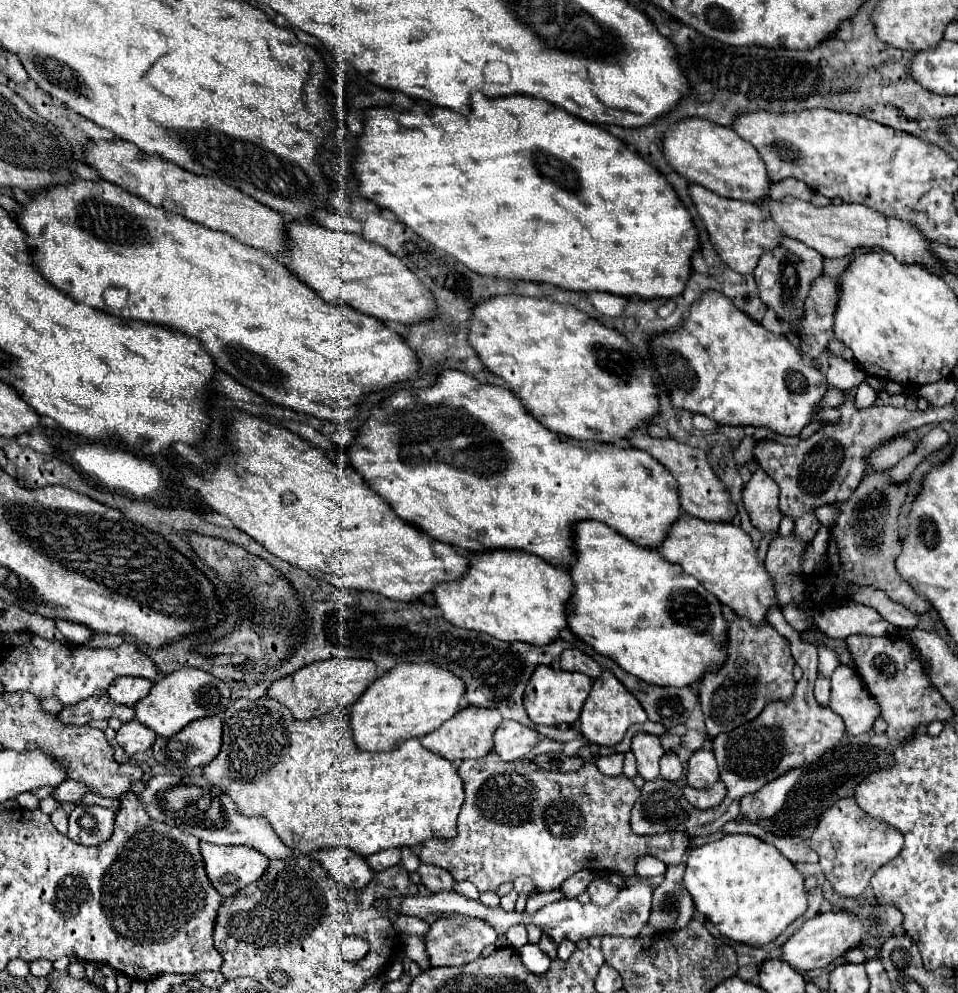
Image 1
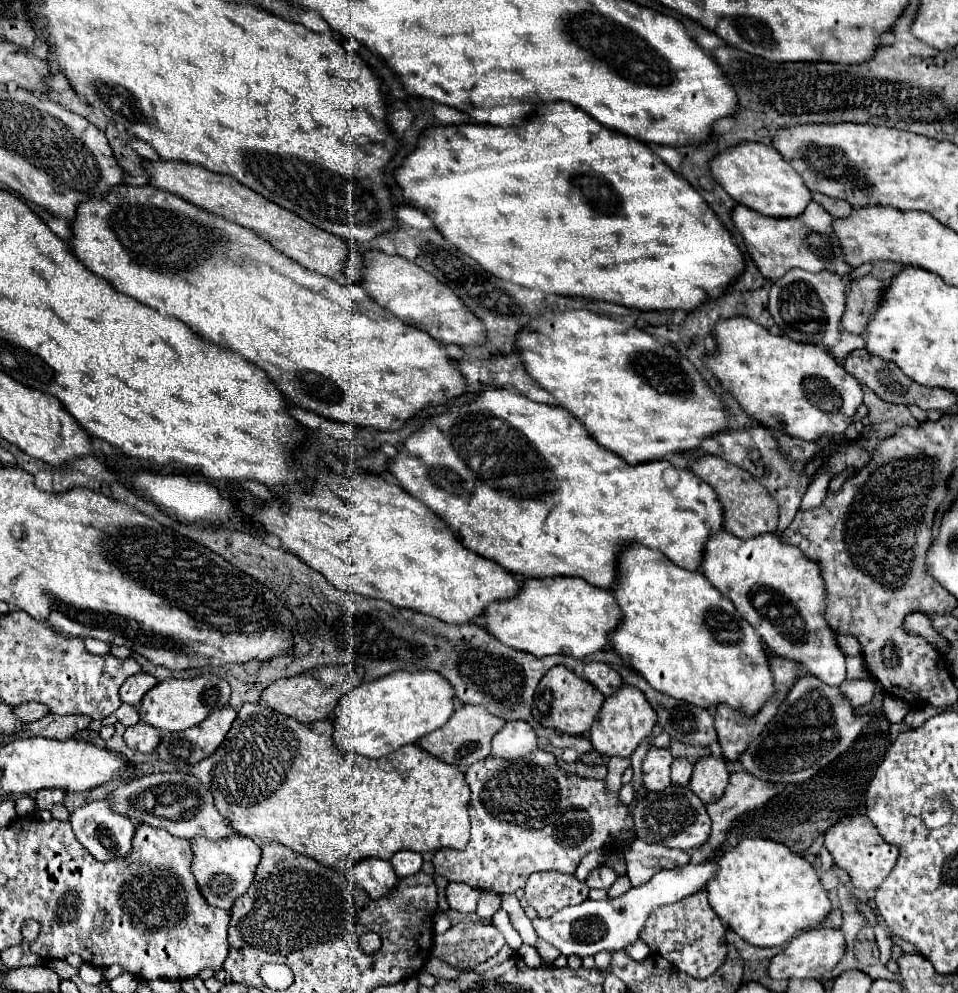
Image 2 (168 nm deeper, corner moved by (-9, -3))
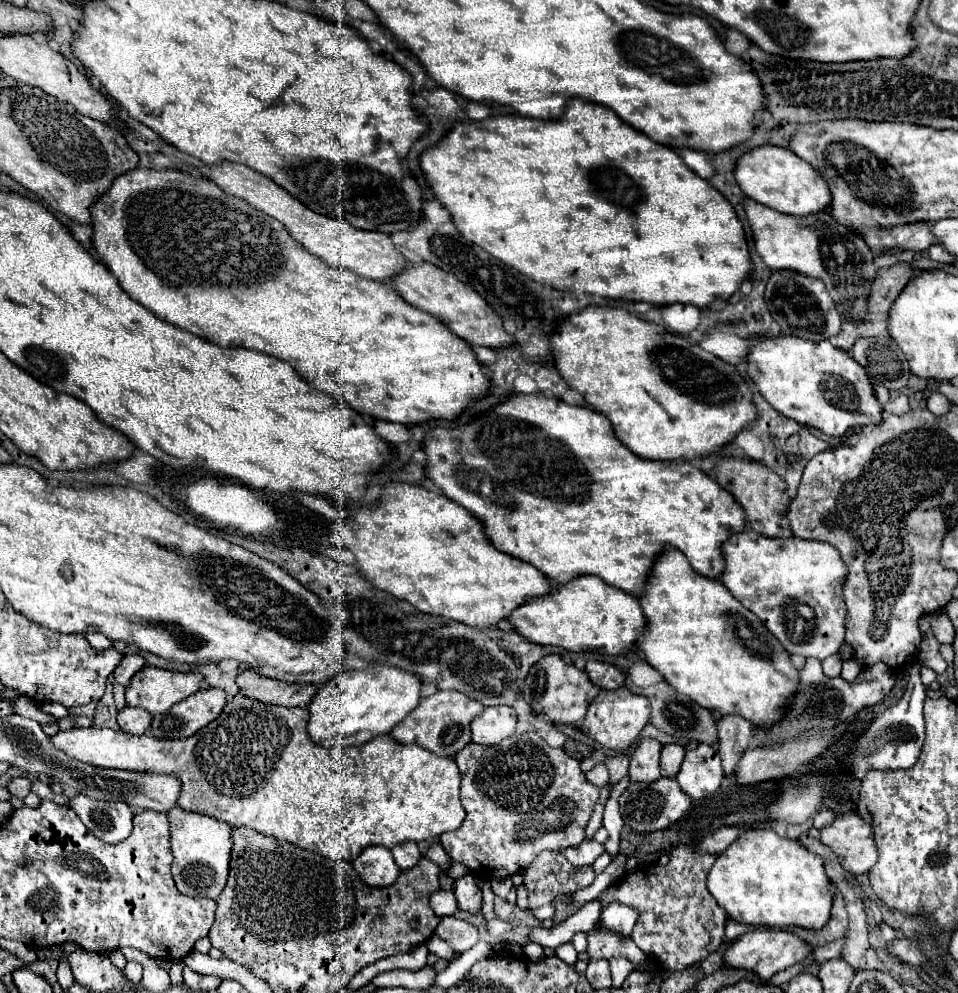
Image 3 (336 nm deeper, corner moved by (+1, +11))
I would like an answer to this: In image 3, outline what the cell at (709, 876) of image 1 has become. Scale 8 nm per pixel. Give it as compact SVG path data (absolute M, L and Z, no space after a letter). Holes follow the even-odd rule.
M772 828L742 830L740 840L734 840L716 856L706 884L718 906L722 906L732 920L768 928L784 928L792 924L802 928L822 928L828 922L834 896L822 858L808 852L796 840L780 838Z

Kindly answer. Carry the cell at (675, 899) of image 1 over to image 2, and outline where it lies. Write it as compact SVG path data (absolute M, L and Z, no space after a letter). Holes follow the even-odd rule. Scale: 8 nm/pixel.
M744 770L734 772L734 774L730 776L730 784L728 784L724 796L722 796L718 802L706 806L708 816L710 816L710 820L712 820L712 834L710 834L710 840L708 840L704 846L700 846L700 848L696 848L696 850L690 852L692 862L706 862L706 858L716 858L716 856L718 856L718 846L724 842L724 832L732 826L732 822L734 822L740 814L764 806L764 804L766 804L772 796L776 796L776 794L778 794L778 786L776 786L776 784L766 782L766 780L760 780L760 778L754 778L750 772L744 772Z

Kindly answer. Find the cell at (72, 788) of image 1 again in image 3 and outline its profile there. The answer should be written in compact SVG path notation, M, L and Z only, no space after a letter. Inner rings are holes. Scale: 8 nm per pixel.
M20 776L20 778L14 778L10 784L8 784L8 792L16 798L26 798L28 792L32 788L32 782L26 778L26 776Z

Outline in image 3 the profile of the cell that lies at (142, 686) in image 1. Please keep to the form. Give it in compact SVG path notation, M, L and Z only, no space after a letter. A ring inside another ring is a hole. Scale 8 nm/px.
M130 654L130 656L124 656L122 658L122 662L118 664L118 668L114 670L114 680L118 682L118 684L122 684L122 686L128 686L130 684L130 680L132 680L132 676L138 672L138 670L142 670L144 668L144 664L146 664L146 660L140 656L140 654Z

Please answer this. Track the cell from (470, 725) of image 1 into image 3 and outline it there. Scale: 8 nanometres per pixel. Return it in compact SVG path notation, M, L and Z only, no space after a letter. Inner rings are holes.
M438 690L436 694L424 698L412 714L408 714L390 734L400 744L418 744L436 756L448 756L452 758L460 748L464 748L470 738L470 722L484 712L484 706L476 700L470 700L462 692L452 690Z

